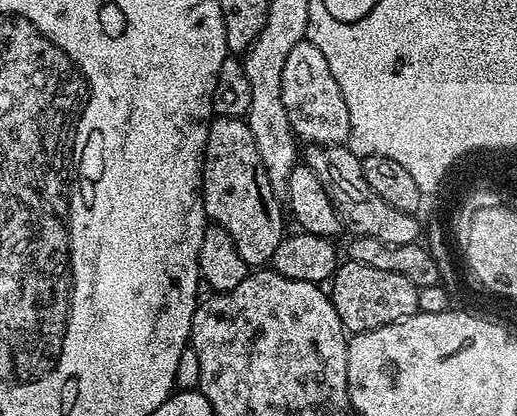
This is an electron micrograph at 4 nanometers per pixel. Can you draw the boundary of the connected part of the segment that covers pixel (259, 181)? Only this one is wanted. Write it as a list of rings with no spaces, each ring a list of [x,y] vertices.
[[[220,115],[211,120],[203,154],[203,208],[214,226],[233,237],[233,245],[248,268],[270,264],[285,234],[285,211],[261,165],[261,153],[257,153],[257,141],[253,141],[246,118]]]

